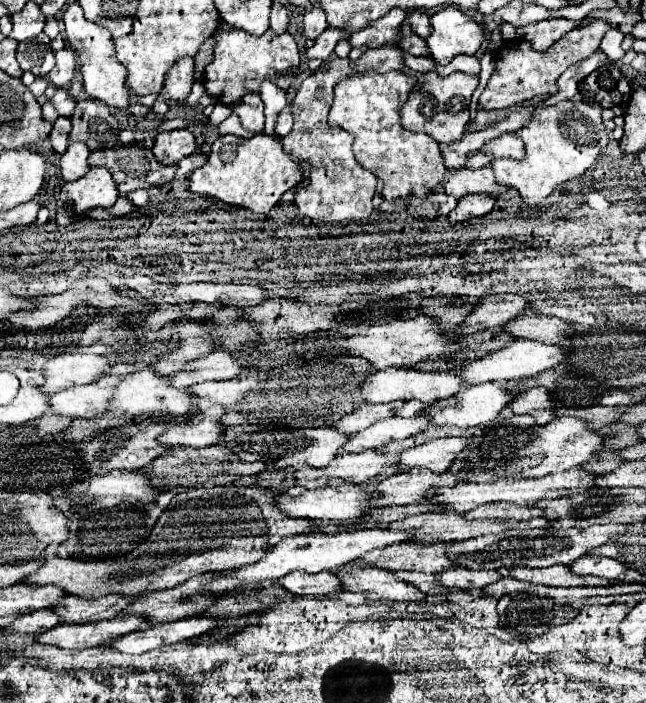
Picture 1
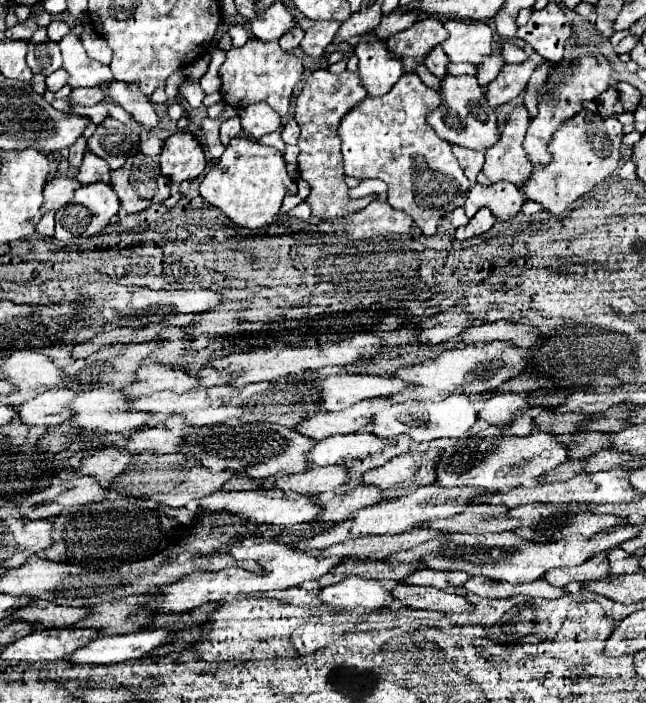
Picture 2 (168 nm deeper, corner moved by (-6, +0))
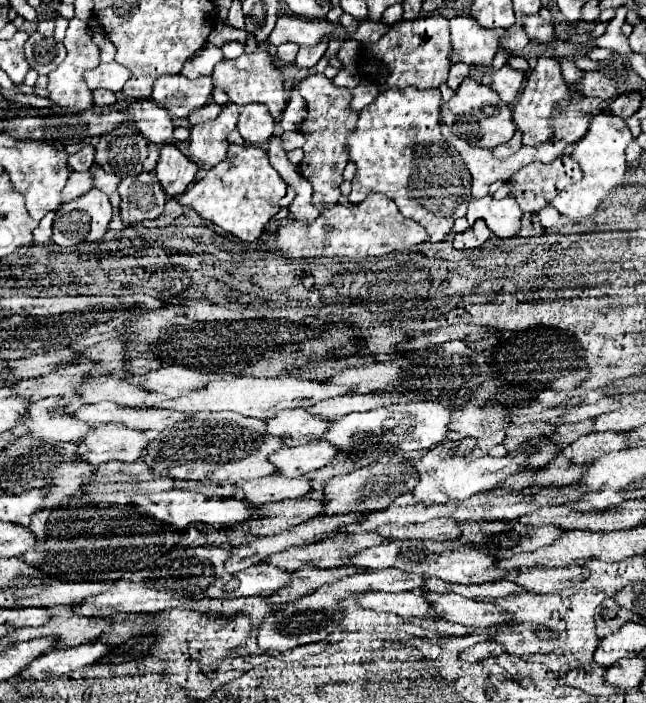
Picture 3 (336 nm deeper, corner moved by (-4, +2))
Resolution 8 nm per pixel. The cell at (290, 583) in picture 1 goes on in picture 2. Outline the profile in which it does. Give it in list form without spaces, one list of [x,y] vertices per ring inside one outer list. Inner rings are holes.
[[[348,576],[346,580],[318,590],[320,602],[334,608],[388,608],[394,598],[390,594],[390,584],[372,582],[360,576]]]

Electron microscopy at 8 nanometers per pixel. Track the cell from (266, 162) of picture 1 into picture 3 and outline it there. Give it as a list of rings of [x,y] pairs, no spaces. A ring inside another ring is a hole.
[[[230,144],[226,160],[210,168],[204,180],[198,180],[186,194],[178,198],[180,204],[194,208],[204,220],[220,226],[224,232],[238,236],[242,242],[254,242],[268,220],[278,214],[280,198],[286,196],[286,184],[270,166],[268,154],[258,146]]]

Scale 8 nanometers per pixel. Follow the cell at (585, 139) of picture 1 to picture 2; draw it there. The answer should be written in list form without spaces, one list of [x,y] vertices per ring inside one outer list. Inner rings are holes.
[[[588,110],[578,112],[572,120],[564,120],[556,130],[556,136],[548,142],[548,152],[552,160],[544,166],[538,166],[524,186],[518,186],[522,194],[538,204],[542,204],[550,214],[562,216],[572,210],[574,200],[594,190],[594,186],[612,176],[620,162],[620,142],[622,142],[622,124],[616,118],[602,118]]]

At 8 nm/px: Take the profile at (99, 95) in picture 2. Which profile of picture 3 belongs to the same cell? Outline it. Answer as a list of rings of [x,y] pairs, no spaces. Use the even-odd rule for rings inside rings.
[[[96,90],[94,92],[94,106],[112,106],[116,104],[116,94],[108,90]]]

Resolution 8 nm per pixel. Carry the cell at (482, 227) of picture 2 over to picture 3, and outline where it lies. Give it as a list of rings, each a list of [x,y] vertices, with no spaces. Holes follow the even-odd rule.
[[[478,220],[478,224],[474,224],[470,230],[456,234],[456,238],[454,238],[454,248],[456,248],[456,250],[480,248],[488,238],[490,238],[490,230],[488,230],[486,222]]]

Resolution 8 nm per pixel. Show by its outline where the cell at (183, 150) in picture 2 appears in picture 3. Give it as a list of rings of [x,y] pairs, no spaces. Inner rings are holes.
[[[172,144],[162,146],[160,160],[156,166],[156,178],[162,190],[170,198],[184,194],[188,184],[194,180],[196,172],[198,172],[198,166],[192,160],[188,160],[176,146]]]

